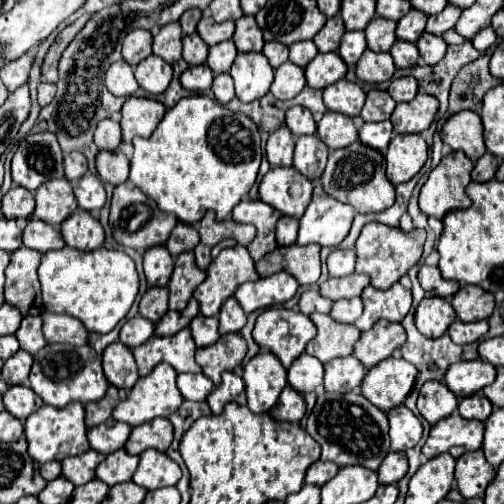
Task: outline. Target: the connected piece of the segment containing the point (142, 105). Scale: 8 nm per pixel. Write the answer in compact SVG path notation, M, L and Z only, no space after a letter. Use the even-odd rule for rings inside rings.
M129 97L121 109L123 141L129 143L133 137L149 137L165 115L165 105L155 99Z

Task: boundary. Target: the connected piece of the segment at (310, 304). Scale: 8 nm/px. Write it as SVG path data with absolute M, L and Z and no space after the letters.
M313 289L305 291L305 293L301 295L301 299L299 299L299 309L301 309L301 313L305 313L305 315L311 315L311 313L315 313L315 311L319 311L319 313L329 313L329 311L331 311L331 305L333 305L333 301L321 297L319 291L313 291Z

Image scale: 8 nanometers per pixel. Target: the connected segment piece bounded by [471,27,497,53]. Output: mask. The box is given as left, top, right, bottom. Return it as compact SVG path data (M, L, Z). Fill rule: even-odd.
M487 27L487 29L483 29L483 31L479 31L475 37L473 37L473 47L477 47L477 51L485 51L485 49L489 49L493 43L495 43L495 39L497 39L497 35L495 35L495 31L493 31L493 27Z

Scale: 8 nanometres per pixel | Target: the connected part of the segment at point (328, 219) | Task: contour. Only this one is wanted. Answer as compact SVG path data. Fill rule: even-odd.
M315 183L313 199L299 221L299 245L317 243L321 247L337 247L349 233L355 209L329 197L321 183Z

